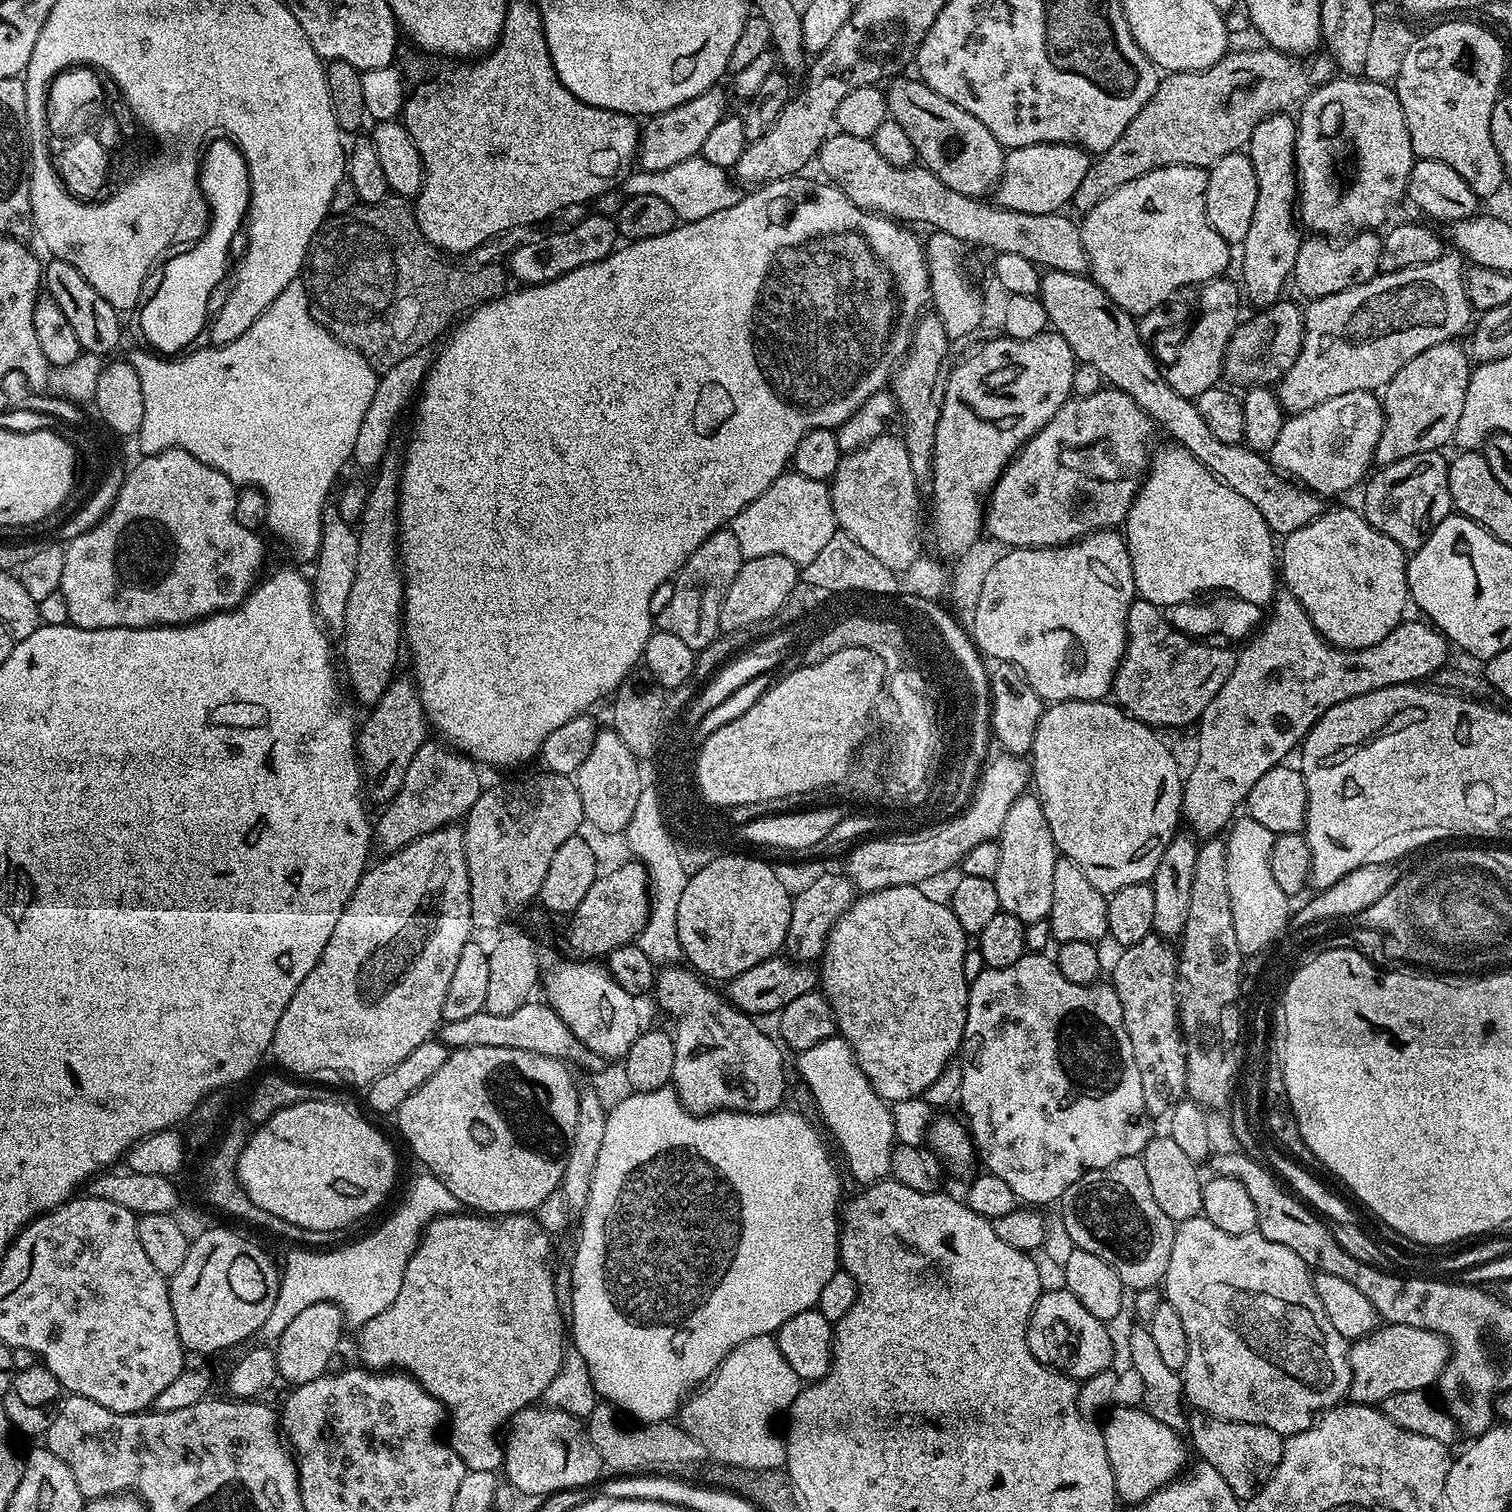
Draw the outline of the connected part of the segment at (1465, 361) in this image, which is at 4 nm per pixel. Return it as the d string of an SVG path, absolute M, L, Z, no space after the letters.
M1455 339L1445 340L1438 346L1430 346L1430 350L1422 350L1390 382L1382 389L1382 403L1384 406L1384 429L1382 438L1378 438L1376 447L1377 465L1393 464L1402 458L1410 458L1410 454L1422 454L1443 449L1443 444L1453 439L1458 426L1458 418L1462 418L1462 406L1466 402L1466 390L1472 377L1473 361L1470 359L1465 345Z

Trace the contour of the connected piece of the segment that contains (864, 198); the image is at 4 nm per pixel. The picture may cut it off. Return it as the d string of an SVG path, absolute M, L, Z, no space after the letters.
M841 131L829 135L828 139L825 140L818 153L819 164L821 170L824 171L823 179L829 184L835 184L842 190L842 194L846 194L846 198L850 198L850 202L854 202L854 206L867 212L876 212L880 216L887 216L890 220L907 222L912 226L929 224L929 229L954 234L954 238L958 238L961 245L978 244L982 248L993 248L993 253L996 254L1021 255L1022 258L1034 262L1044 270L1069 272L1075 276L1089 271L1088 255L1082 246L1077 221L1075 219L1072 221L1070 217L1064 216L1065 214L1060 212L1022 214L1009 208L999 207L992 202L987 204L987 199L967 196L958 193L957 190L952 190L928 168L894 166L890 162L886 162L886 158L882 158L882 154L878 154L878 150L873 146L871 140L854 138Z

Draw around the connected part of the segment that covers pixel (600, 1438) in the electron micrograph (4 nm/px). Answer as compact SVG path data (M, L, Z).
M598 1402L586 1418L587 1434L609 1473L619 1474L621 1477L637 1474L672 1476L684 1474L687 1468L694 1467L696 1463L699 1465L705 1459L706 1453L702 1442L698 1442L698 1438L691 1436L685 1428L680 1427L679 1423L661 1422L633 1426L631 1423L628 1425L623 1422L628 1423L621 1419L617 1409L607 1402Z

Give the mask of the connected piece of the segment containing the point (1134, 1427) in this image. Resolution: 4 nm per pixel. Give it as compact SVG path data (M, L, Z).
M1140 1406L1135 1408L1113 1407L1107 1413L1106 1419L1108 1421L1103 1421L1102 1424L1104 1441L1106 1442L1106 1458L1110 1458L1110 1470L1114 1470L1116 1494L1123 1503L1125 1500L1129 1506L1140 1504L1146 1498L1150 1498L1150 1494L1154 1494L1159 1488L1163 1488L1165 1484L1169 1484L1171 1480L1175 1480L1185 1471L1184 1459L1187 1458L1189 1449L1186 1444L1186 1449L1184 1449L1184 1444L1180 1441L1182 1439L1181 1433L1166 1426L1166 1422L1158 1422L1158 1418L1154 1418Z

